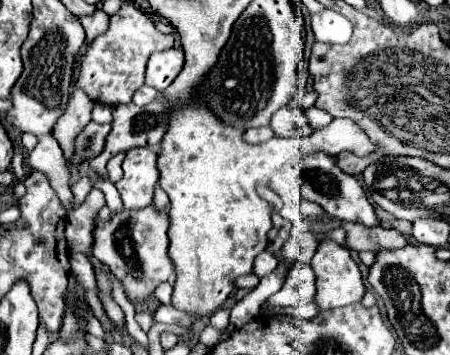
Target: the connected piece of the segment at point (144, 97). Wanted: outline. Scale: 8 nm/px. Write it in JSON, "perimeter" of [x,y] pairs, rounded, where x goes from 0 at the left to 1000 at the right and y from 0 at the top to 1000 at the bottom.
{"perimeter":[[[316,239],[302,262],[298,262],[298,273],[293,273],[293,290],[302,290],[302,296],[311,296],[311,301],[320,301],[320,296],[329,296],[333,285],[342,285],[347,279],[347,256],[338,251],[338,245],[329,245],[329,239]]]}

